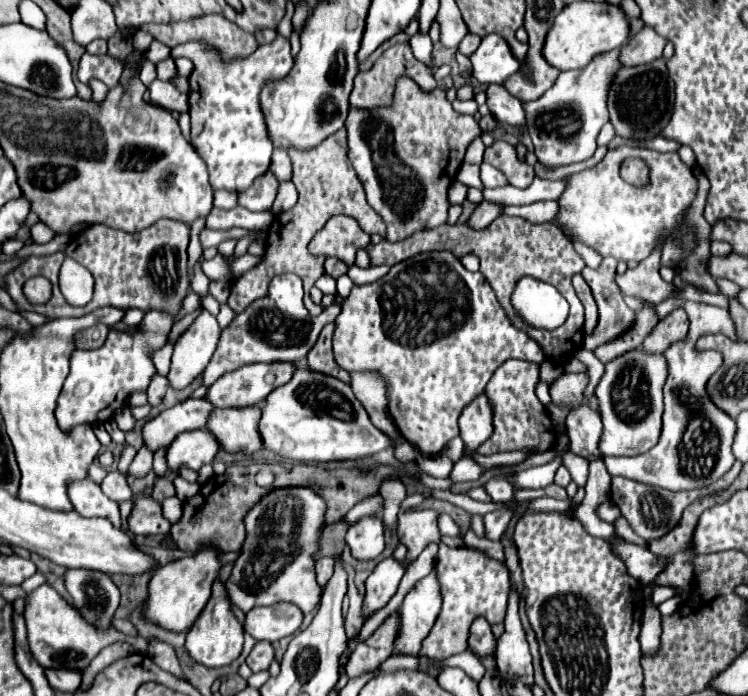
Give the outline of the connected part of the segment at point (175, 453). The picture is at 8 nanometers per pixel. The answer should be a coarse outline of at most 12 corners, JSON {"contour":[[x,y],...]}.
{"contour":[[206,430],[182,432],[166,450],[166,466],[200,470],[218,442]]}

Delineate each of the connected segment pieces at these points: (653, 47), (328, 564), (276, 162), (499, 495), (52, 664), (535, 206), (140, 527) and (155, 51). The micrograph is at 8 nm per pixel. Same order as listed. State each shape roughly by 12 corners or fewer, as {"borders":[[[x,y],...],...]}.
{"borders":[[[644,26],[622,48],[622,64],[662,58],[666,38]],[[328,556],[316,562],[318,584],[324,588],[334,574],[334,560]],[[274,150],[270,170],[280,182],[292,178],[288,154]],[[490,478],[484,484],[492,502],[508,502],[514,486],[506,480]],[[48,584],[24,598],[32,656],[86,668],[108,644],[148,654],[148,640],[80,620]],[[532,202],[504,206],[502,214],[520,216],[528,222],[556,218],[556,202]],[[138,498],[132,534],[168,534],[170,522],[154,498]],[[154,40],[146,51],[150,62],[170,58],[170,48]]]}

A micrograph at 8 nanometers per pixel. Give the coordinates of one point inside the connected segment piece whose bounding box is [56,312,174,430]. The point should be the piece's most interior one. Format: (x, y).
(101, 381)

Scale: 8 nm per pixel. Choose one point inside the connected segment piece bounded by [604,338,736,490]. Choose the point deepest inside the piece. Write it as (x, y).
(693, 429)

